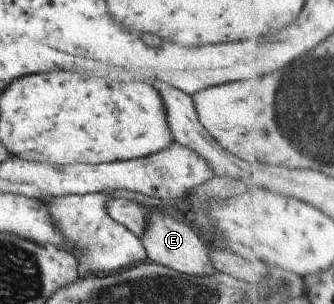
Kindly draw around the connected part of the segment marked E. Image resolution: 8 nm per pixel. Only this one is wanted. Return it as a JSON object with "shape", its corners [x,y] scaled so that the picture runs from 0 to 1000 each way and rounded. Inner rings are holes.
{"shape":[[[458,701],[443,711],[443,734],[434,734],[419,786],[437,849],[458,865],[485,868],[560,908],[611,911],[644,895],[623,849],[626,813],[557,720],[536,724],[494,701]]]}

